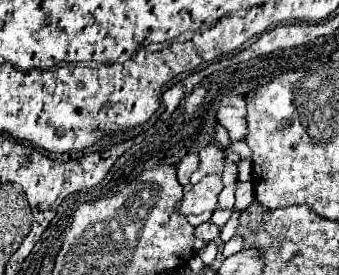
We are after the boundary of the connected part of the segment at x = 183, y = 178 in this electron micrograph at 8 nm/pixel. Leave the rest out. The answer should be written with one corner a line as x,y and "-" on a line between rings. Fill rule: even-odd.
186,155
178,165
176,165
176,175
178,175
178,181
180,185
188,185
190,181
190,175
192,171
198,169
198,155

